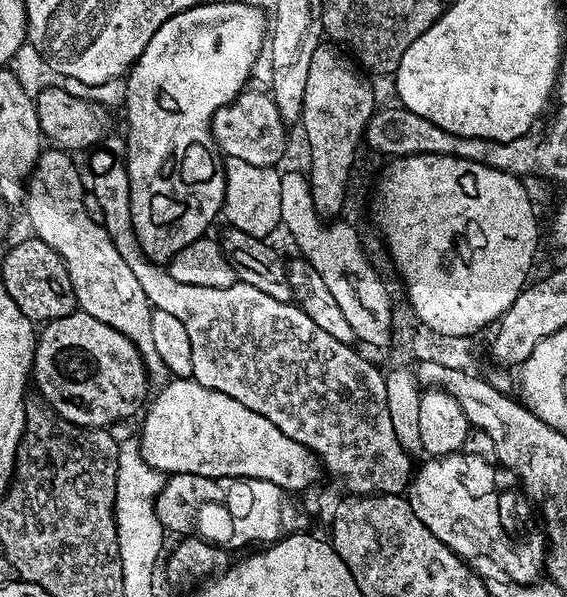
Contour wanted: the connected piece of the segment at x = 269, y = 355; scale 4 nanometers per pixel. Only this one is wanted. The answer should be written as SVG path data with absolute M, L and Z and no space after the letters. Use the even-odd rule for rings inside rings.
M104 146L91 151L89 156L88 192L95 195L98 205L101 205L101 213L104 214L101 224L105 226L108 238L112 238L112 246L116 246L116 251L120 253L120 258L124 258L124 262L132 270L132 274L136 274L136 282L140 282L140 287L144 290L151 309L165 310L167 314L173 314L184 325L184 330L188 334L188 342L192 342L193 380L200 382L200 386L208 386L208 390L220 390L220 394L228 394L228 398L236 398L236 402L248 406L248 410L256 410L256 414L264 414L264 418L268 418L268 422L272 422L272 426L280 426L280 430L284 430L284 434L288 434L288 438L296 438L296 442L300 442L300 446L304 446L308 451L313 452L324 465L327 473L331 472L336 479L342 480L343 486L347 488L345 490L347 493L360 496L369 496L371 494L396 496L405 493L409 489L412 479L412 467L410 468L412 456L411 453L404 450L404 446L400 446L400 438L396 438L396 430L392 430L392 418L388 418L388 394L386 393L386 377L383 369L380 370L372 361L365 360L357 352L357 347L344 342L336 342L336 338L332 338L332 334L324 334L324 330L320 330L320 326L316 326L316 322L312 322L312 318L308 318L308 314L304 314L304 310L299 308L297 303L268 298L268 294L263 294L262 291L256 290L256 286L248 286L241 282L235 282L232 286L224 286L223 288L217 288L216 286L188 286L188 282L176 282L176 278L172 278L172 274L165 267L153 264L142 253L142 247L132 226L132 198L130 197L128 170L123 157L110 153Z

